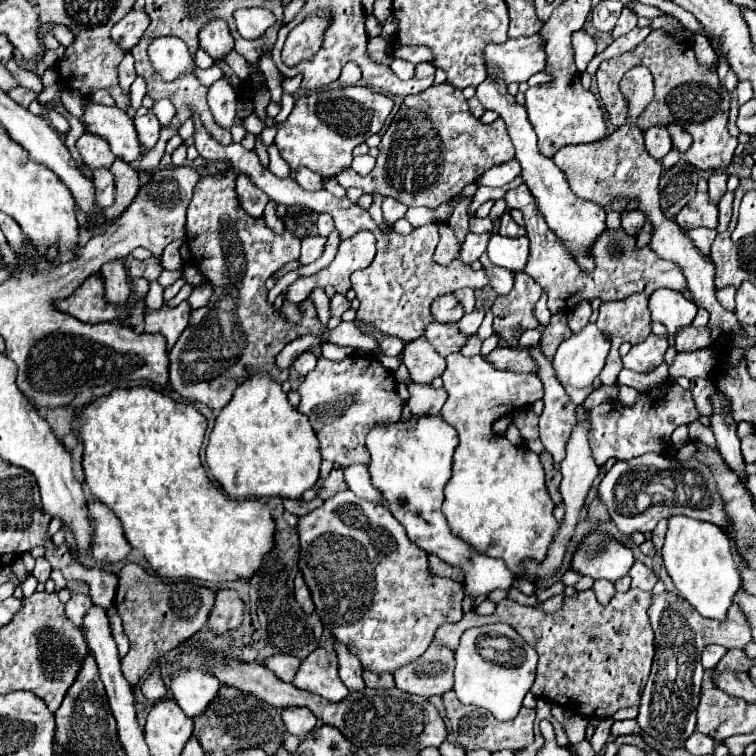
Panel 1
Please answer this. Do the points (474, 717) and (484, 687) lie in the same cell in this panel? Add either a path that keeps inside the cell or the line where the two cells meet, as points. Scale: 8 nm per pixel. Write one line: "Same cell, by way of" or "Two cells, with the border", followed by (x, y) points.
Two cells, with the border (453, 689), (457, 698), (464, 705), (485, 708), (485, 710), (489, 710), (501, 722), (514, 720), (523, 707)

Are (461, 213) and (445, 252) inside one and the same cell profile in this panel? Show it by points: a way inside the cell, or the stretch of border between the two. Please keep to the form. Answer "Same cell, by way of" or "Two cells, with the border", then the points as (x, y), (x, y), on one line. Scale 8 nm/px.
Two cells, with the border (447, 222), (449, 224), (449, 228), (451, 228), (451, 230), (455, 232), (455, 238), (457, 239), (457, 242), (460, 242), (461, 246)

